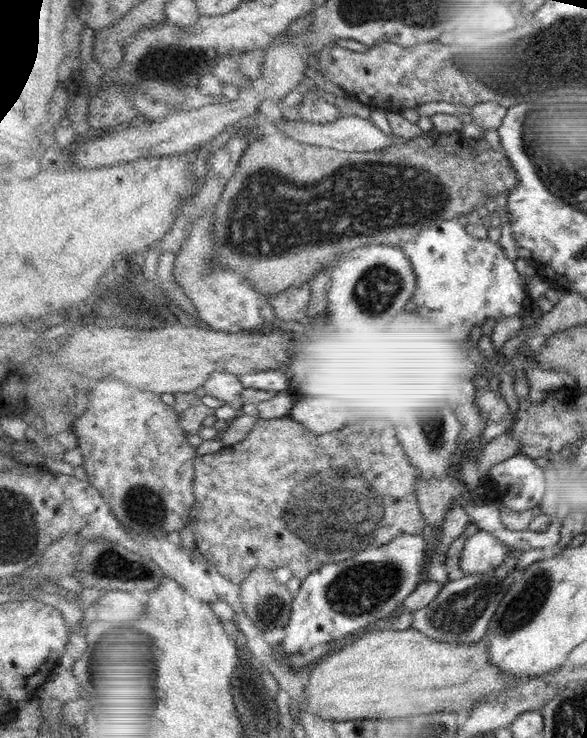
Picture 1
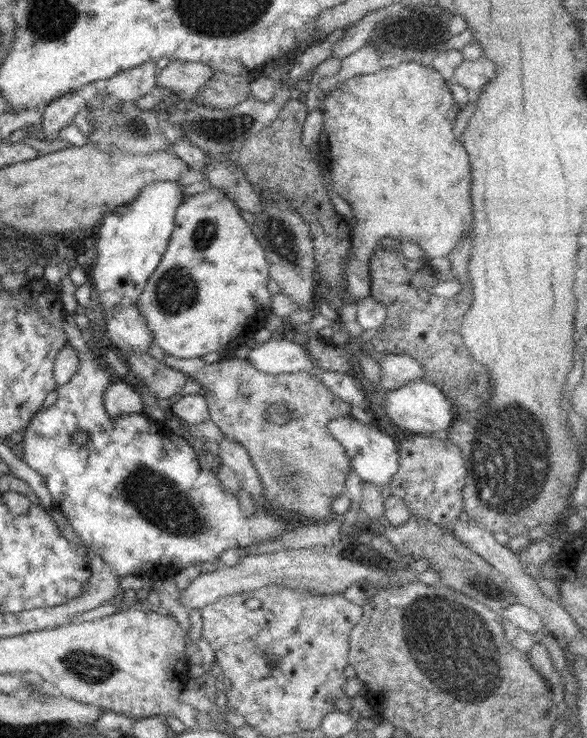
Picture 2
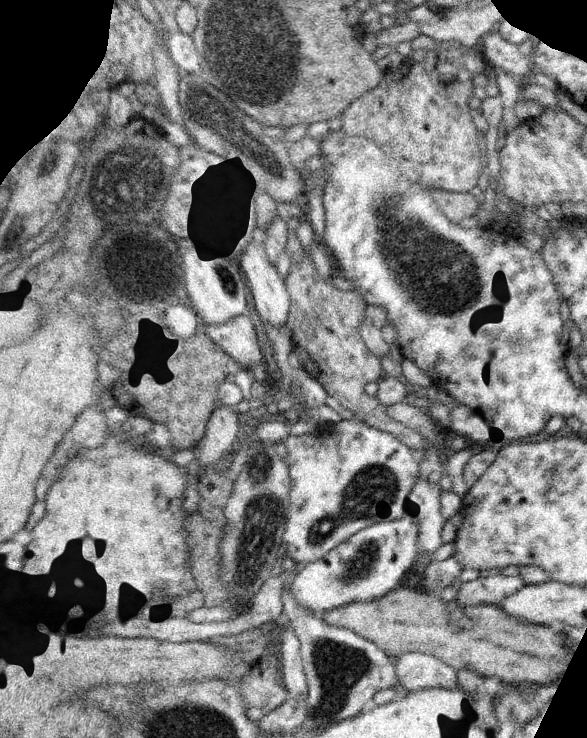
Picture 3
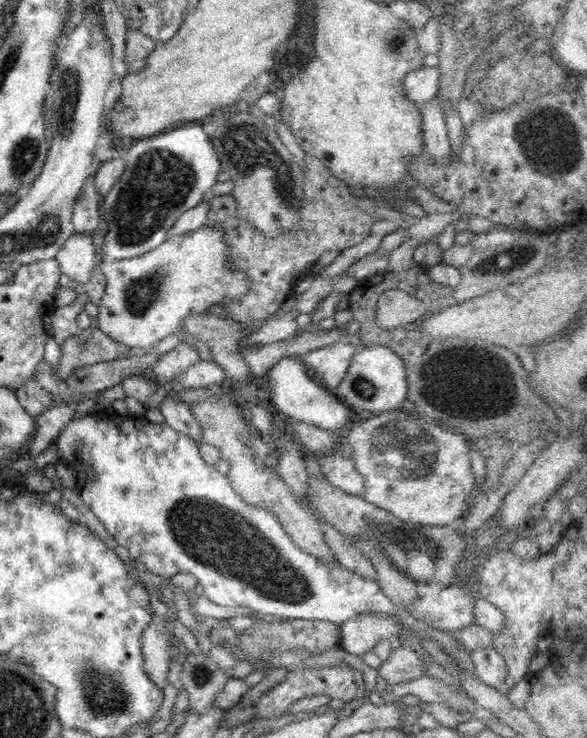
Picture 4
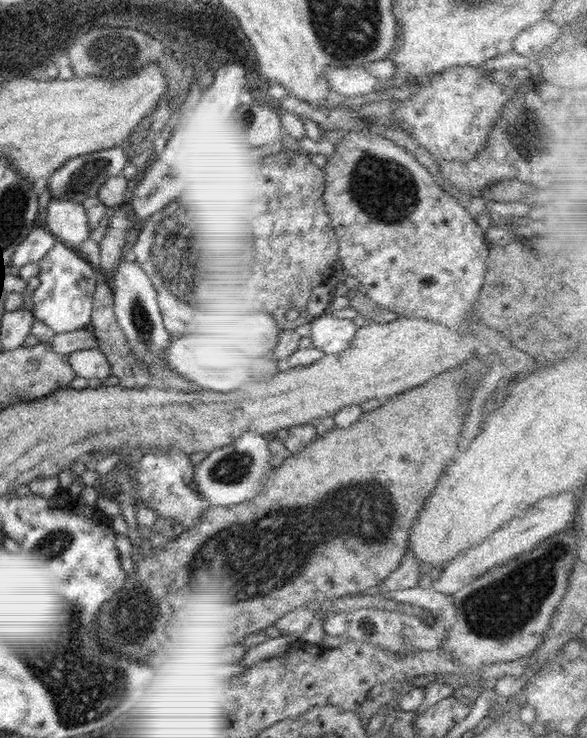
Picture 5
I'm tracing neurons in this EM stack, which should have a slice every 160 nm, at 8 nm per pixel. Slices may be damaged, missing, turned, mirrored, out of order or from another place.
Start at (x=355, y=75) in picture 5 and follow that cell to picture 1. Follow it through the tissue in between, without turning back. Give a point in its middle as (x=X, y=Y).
(x=114, y=606)

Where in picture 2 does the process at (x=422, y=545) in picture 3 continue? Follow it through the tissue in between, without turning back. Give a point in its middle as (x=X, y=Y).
(x=126, y=327)

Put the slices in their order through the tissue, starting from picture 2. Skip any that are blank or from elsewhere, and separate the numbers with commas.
2, 3, 4, 1, 5

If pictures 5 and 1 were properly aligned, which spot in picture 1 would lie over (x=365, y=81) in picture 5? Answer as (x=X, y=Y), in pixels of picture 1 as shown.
(x=137, y=611)

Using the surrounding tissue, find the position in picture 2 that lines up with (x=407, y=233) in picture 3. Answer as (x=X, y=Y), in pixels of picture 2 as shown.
(x=243, y=548)

